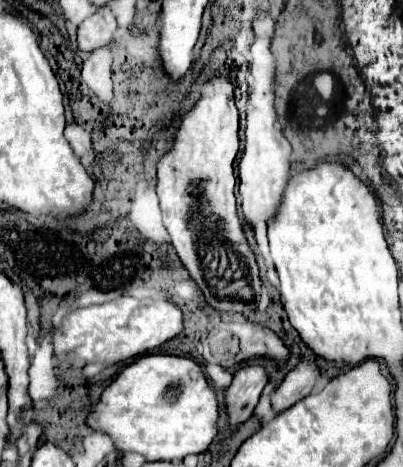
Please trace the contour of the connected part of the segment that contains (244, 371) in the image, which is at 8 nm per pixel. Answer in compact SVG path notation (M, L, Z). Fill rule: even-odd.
M247 361L241 365L225 395L229 421L233 425L239 425L253 415L267 381L267 371L261 361Z

